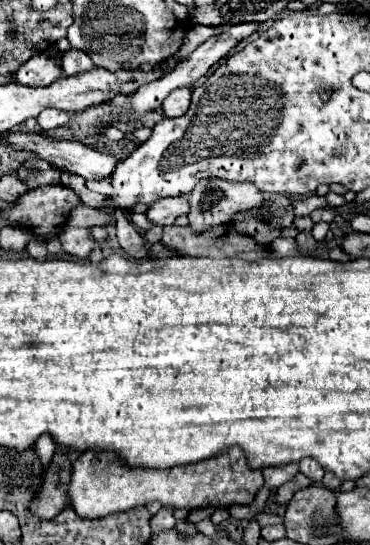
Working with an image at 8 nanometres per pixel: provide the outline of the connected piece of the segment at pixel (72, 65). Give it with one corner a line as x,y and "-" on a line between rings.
72,47
62,55
62,71
64,71
66,77
78,75
82,71
90,71
92,67
94,67
94,63
84,51
78,51
78,49

